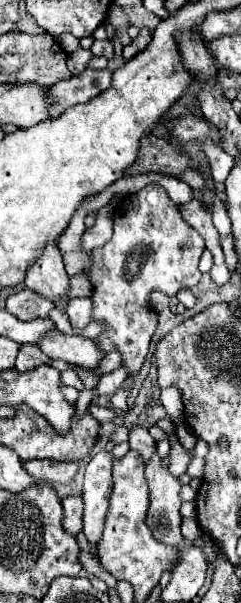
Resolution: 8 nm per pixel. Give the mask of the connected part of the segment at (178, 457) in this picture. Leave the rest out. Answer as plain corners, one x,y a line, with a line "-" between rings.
168,433
168,441
170,441
170,453
168,453
170,465
168,465
168,471
172,475
182,475
182,473
186,473
186,467
190,463
190,453
184,451
184,447
180,445
180,441
178,441
178,437
174,433

